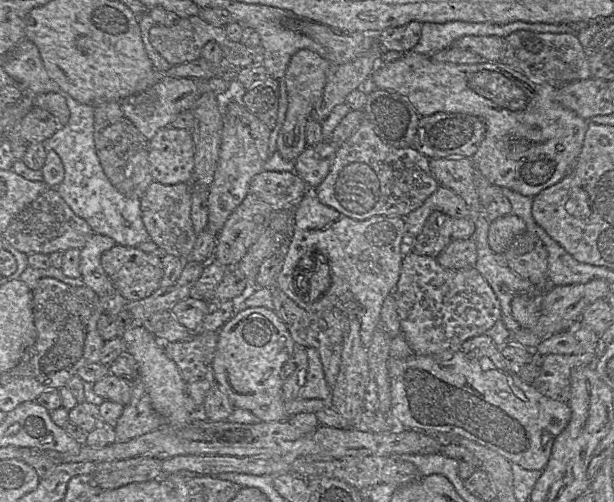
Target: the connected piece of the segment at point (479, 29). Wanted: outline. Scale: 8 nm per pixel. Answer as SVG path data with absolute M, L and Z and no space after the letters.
M465 21L425 22L422 23L421 38L412 51L430 56L450 47L454 41L463 36L497 36L506 38L511 33L519 30L538 33L573 33L573 29L566 24L527 23L520 21L505 25Z

